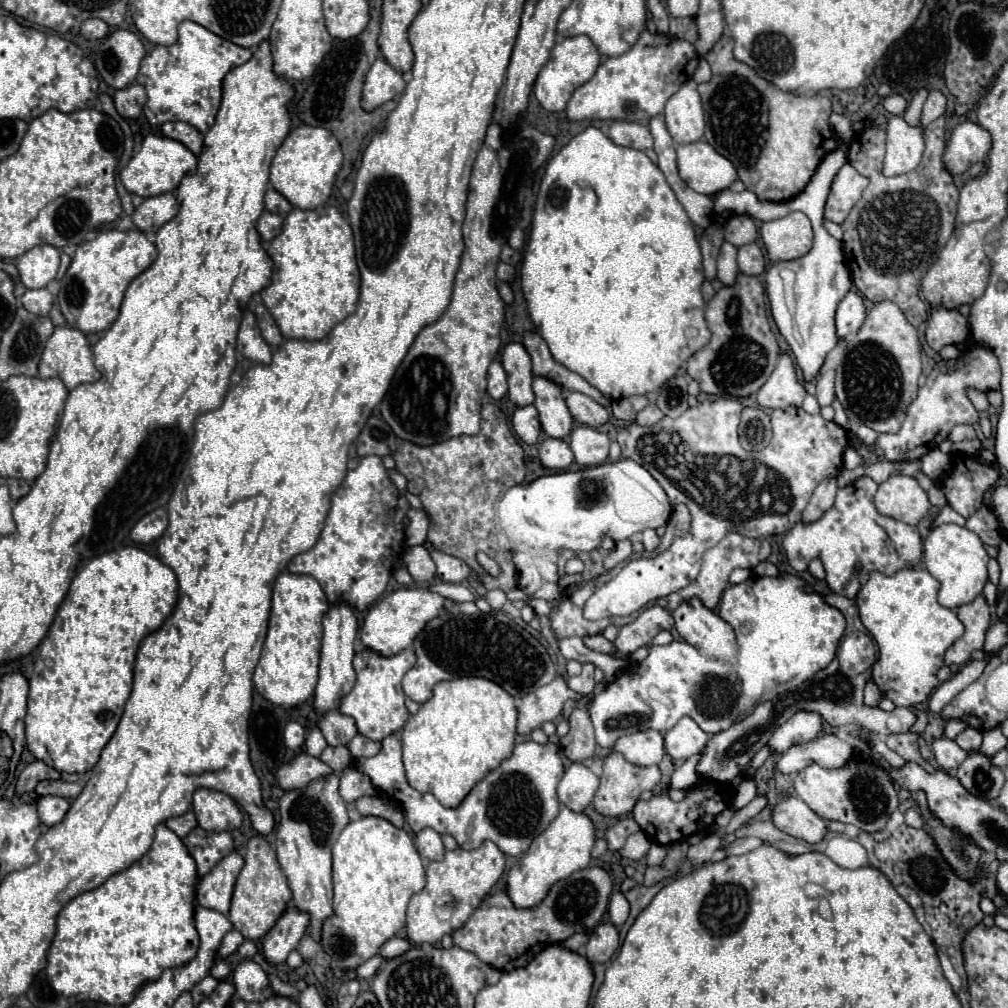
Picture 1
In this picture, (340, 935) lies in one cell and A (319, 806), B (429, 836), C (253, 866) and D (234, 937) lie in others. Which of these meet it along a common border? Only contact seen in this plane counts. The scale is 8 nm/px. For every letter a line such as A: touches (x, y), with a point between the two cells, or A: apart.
A: touches (332, 883)
B: touches (417, 849)
C: apart
D: apart

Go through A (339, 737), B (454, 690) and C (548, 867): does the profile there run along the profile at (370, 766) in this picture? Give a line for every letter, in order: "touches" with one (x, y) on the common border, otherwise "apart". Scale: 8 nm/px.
A: apart
B: touches (431, 793)
C: touches (540, 833)

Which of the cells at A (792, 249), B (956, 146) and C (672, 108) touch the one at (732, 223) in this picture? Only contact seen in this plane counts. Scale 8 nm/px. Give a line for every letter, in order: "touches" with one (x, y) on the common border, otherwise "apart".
A: touches (757, 231)
B: apart
C: apart

